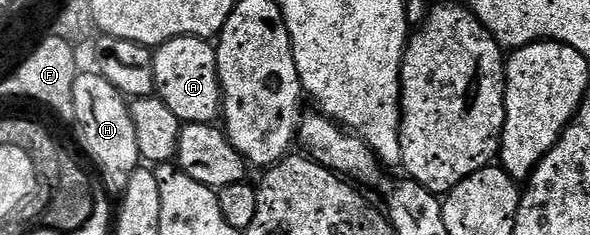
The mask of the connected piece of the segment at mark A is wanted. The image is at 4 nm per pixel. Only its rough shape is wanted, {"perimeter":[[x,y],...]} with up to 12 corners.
{"perimeter":[[184,35],[153,51],[156,98],[182,124],[223,111],[217,48]]}

